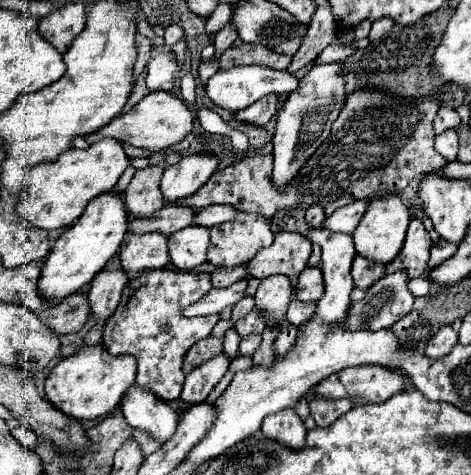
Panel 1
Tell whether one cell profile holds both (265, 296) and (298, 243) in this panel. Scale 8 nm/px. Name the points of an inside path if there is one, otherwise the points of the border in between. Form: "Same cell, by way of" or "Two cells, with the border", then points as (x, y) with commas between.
Two cells, with the border (262, 279), (267, 279), (274, 275), (283, 275), (290, 280), (294, 289)

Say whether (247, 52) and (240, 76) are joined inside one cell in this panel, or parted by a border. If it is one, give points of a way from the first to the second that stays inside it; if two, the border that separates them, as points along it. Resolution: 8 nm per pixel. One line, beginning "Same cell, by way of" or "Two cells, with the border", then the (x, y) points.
Two cells, with the border (220, 70), (248, 65), (269, 67), (269, 70), (286, 70)

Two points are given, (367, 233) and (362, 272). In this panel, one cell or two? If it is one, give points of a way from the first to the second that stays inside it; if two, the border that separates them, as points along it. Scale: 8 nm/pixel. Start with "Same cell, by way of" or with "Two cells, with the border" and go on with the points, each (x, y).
Two cells, with the border (357, 254), (362, 255), (362, 257), (365, 257), (366, 259), (371, 259), (385, 264)

